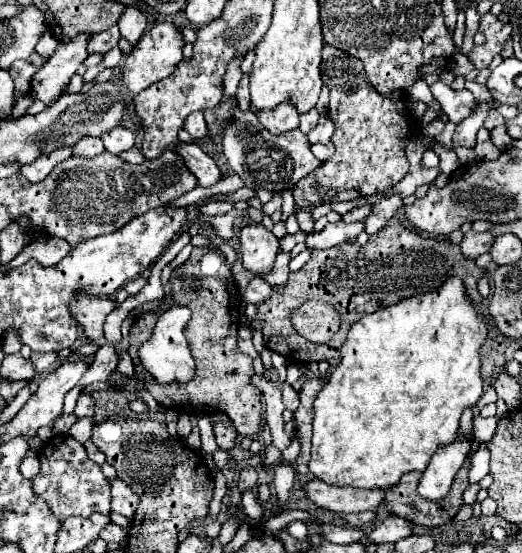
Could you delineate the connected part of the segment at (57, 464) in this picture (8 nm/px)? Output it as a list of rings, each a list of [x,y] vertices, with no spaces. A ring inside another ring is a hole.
[[[54,435],[52,439],[48,439],[40,451],[40,463],[42,463],[42,473],[34,479],[34,491],[38,495],[42,495],[42,499],[46,499],[46,503],[50,505],[52,513],[58,519],[68,519],[72,515],[76,517],[90,517],[92,513],[102,513],[102,515],[110,515],[110,483],[104,477],[100,465],[96,465],[94,461],[88,459],[86,449],[82,443],[78,443],[74,437],[70,435]]]

